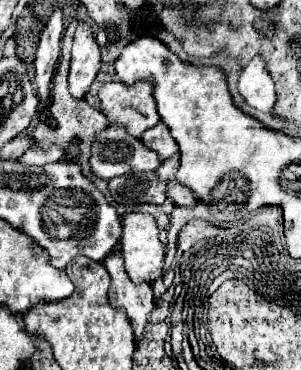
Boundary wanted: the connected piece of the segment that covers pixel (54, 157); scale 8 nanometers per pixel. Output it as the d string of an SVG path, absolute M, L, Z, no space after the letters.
M50 144L48 148L30 148L22 158L18 158L24 164L50 164L50 162L58 162L66 156L66 152L62 148L56 148L56 144Z

